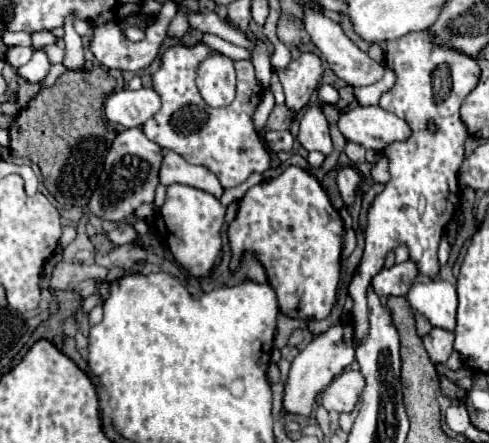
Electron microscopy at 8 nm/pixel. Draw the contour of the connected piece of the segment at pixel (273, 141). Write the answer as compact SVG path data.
M283 130L283 132L267 132L263 136L265 140L265 146L271 150L271 152L291 152L293 150L293 136L289 130Z

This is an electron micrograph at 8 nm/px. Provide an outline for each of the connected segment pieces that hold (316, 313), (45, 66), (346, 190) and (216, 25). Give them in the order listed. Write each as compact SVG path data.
M289 166L281 176L251 188L239 202L237 218L229 224L233 250L231 268L235 270L239 266L245 252L253 252L269 276L283 314L299 318L301 308L303 320L323 320L329 316L337 298L341 236L343 220L339 212L331 208L319 180L297 166Z
M33 52L33 58L25 66L17 68L17 74L27 82L39 82L49 72L49 68L51 68L51 64L47 60L47 54L45 52Z
M351 168L339 170L337 184L339 184L339 192L341 192L345 204L351 204L355 200L355 192L357 192L359 182L361 182L361 178L359 178L359 174L355 170L351 170Z
M209 12L209 14L187 14L189 18L189 24L191 28L199 30L199 32L207 32L207 34L215 34L235 46L241 46L241 48L247 48L247 50L253 50L255 48L255 40L249 40L247 36L243 36L239 30L231 28L221 16L217 16L215 12Z

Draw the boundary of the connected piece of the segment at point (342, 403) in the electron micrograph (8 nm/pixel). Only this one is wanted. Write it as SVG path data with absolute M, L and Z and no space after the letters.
M347 370L319 392L319 402L327 412L351 412L359 400L359 392L363 392L361 372Z

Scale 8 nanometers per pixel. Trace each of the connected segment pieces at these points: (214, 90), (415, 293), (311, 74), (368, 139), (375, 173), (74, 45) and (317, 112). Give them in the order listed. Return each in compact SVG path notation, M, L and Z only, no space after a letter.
M213 52L197 68L197 88L201 98L211 108L221 108L231 104L235 98L235 68L233 60Z
M429 280L425 284L413 284L405 294L409 306L425 316L431 326L455 328L457 312L457 292L455 286L445 280Z
M307 52L297 60L291 60L287 68L275 70L275 74L279 76L285 90L285 106L291 110L289 118L297 120L299 112L307 106L313 92L317 90L317 82L323 74L321 60L315 54Z
M357 106L347 110L337 124L349 142L357 142L371 150L383 150L395 140L405 140L409 132L403 120L379 106Z
M381 156L381 158L373 164L373 168L371 168L371 178L373 178L375 182L381 182L381 184L385 184L385 182L389 180L389 172L387 172L387 158L385 158L385 156Z
M73 16L65 20L65 60L63 66L67 70L83 70L85 68L85 54L83 54L83 44L81 36L73 30Z
M307 108L299 120L299 142L305 150L317 150L321 154L331 154L333 144L329 138L329 124L321 108Z

